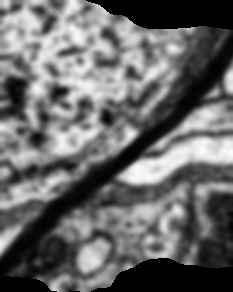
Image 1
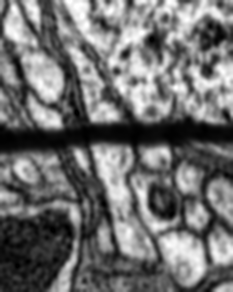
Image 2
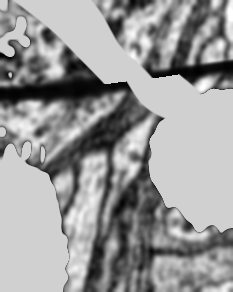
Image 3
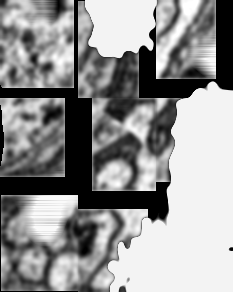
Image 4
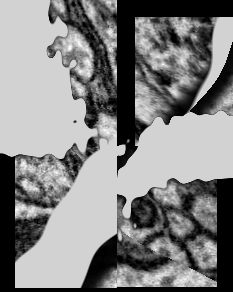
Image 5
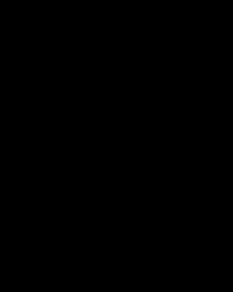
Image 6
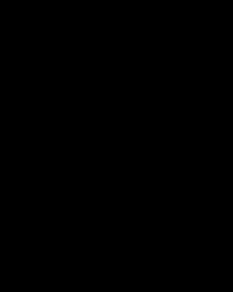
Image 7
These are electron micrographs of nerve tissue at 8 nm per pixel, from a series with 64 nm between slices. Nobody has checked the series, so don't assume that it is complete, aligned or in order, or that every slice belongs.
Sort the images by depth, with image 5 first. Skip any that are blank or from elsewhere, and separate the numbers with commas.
5, 4, 2, 1, 3

